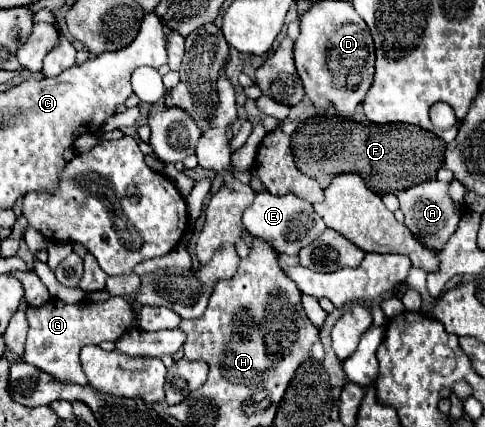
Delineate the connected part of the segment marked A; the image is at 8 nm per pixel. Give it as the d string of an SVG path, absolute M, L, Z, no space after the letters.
M428 180L422 182L418 186L412 186L408 190L398 192L398 200L400 200L400 210L404 212L404 224L406 228L416 236L416 240L422 246L428 246L436 252L440 252L448 238L456 232L456 226L462 218L460 206L456 206L456 202L452 202L452 198L448 198L448 182L438 182L438 180Z

